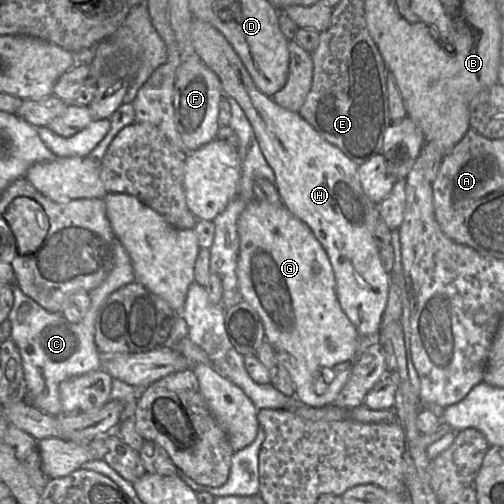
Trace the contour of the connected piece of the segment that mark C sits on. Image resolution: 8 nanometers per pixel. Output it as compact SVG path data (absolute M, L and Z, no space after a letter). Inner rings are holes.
M118 239L114 241L114 251L114 267L100 286L88 292L91 304L79 323L69 322L59 312L51 313L45 310L33 299L23 294L16 283L12 284L14 301L8 320L11 323L10 338L19 349L23 366L26 384L26 395L23 402L51 416L65 414L59 396L60 382L101 369L101 353L95 344L95 323L99 309L110 294L135 281L130 256ZM24 303L30 306L30 311L24 321L19 323L17 314Z

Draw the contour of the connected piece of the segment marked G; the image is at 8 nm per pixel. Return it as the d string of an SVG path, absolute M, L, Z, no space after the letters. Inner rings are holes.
M253 199L242 211L237 229L240 238L237 265L240 295L258 312L265 340L289 372L296 398L310 407L331 405L346 384L364 347L364 340L339 304L335 275L326 251L311 229L284 204Z

